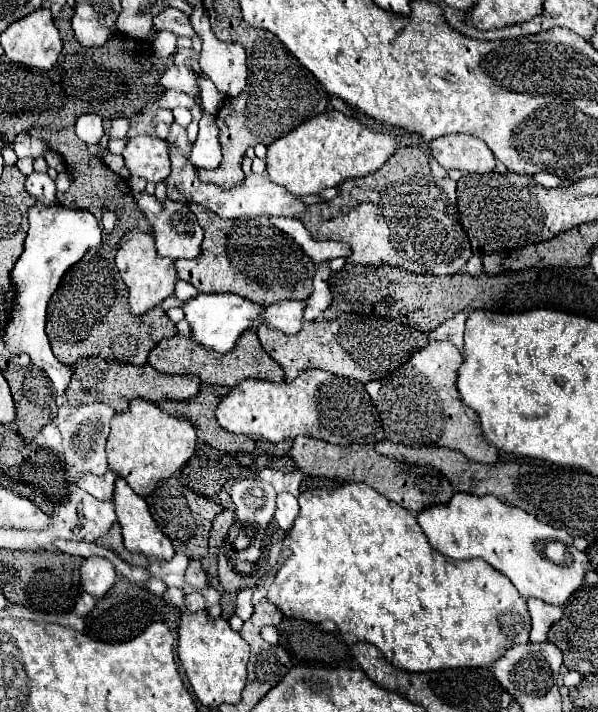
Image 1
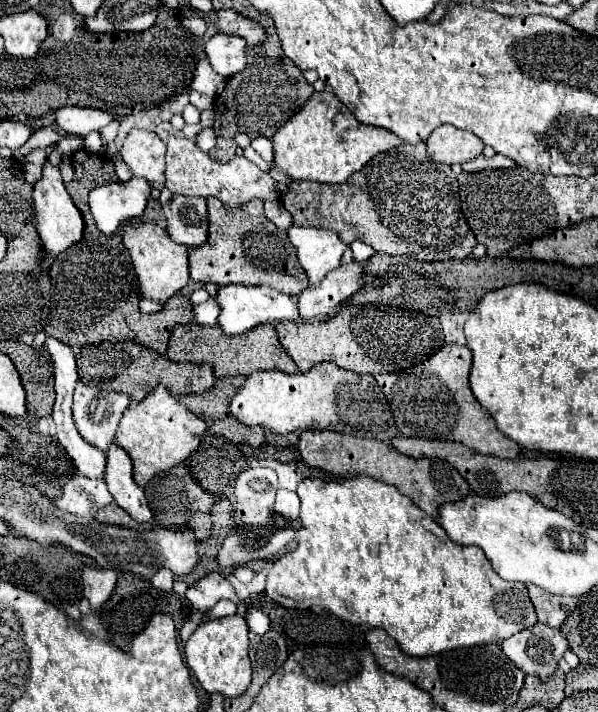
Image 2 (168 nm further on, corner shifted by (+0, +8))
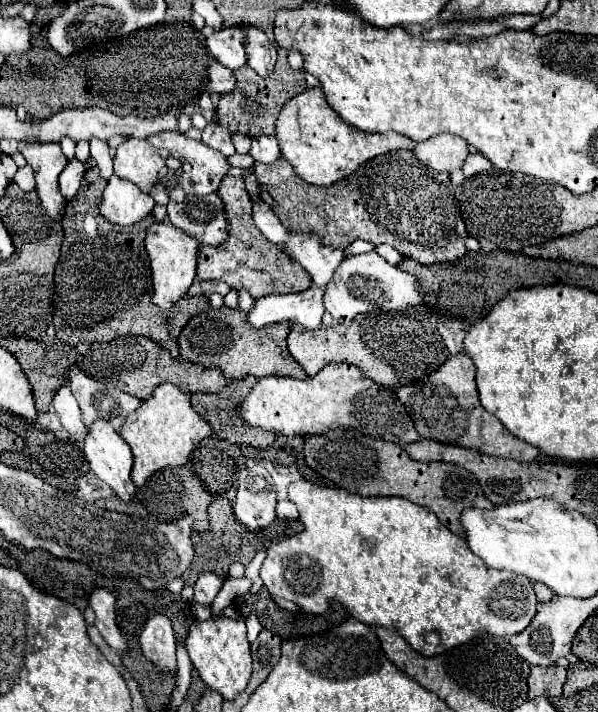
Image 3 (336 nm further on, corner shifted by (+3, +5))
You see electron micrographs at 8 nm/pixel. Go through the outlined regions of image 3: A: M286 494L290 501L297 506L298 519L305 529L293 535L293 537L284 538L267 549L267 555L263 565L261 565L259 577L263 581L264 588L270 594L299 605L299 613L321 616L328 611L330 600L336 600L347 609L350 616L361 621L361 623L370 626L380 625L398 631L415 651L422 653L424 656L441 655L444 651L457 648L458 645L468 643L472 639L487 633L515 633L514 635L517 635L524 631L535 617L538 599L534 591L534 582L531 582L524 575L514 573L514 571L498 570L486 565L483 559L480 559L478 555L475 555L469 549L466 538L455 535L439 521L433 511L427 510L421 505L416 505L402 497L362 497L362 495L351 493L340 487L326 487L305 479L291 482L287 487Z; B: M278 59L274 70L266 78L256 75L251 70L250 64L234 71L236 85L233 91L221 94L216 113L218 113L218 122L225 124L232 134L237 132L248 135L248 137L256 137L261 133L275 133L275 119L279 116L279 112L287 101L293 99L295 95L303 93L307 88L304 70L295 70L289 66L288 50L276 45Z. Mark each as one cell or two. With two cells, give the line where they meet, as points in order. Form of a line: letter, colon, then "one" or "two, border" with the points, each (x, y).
A: one
B: one

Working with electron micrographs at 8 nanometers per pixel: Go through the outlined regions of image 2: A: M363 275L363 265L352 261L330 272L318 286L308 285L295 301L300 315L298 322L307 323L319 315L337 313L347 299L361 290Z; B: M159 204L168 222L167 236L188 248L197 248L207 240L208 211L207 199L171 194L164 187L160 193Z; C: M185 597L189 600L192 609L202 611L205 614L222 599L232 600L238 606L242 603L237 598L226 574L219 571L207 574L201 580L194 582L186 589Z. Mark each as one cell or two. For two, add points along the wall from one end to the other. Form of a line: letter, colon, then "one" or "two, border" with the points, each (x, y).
A: one
B: one
C: one

